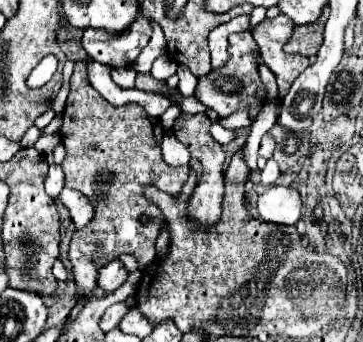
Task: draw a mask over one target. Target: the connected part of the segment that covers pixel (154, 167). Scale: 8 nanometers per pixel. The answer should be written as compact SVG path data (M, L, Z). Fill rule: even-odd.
M84 61L76 63L62 119L60 135L66 147L62 169L66 175L66 187L80 189L96 205L96 217L84 229L76 229L70 243L70 263L76 277L76 289L78 295L84 297L96 289L96 273L100 267L122 253L134 255L140 271L154 261L156 239L166 217L160 207L144 195L144 187L152 185L178 197L190 175L190 167L164 165L160 153L164 129L160 121L150 117L138 103L114 107L104 101L104 97L88 85ZM142 217L148 217L152 223L142 223Z

